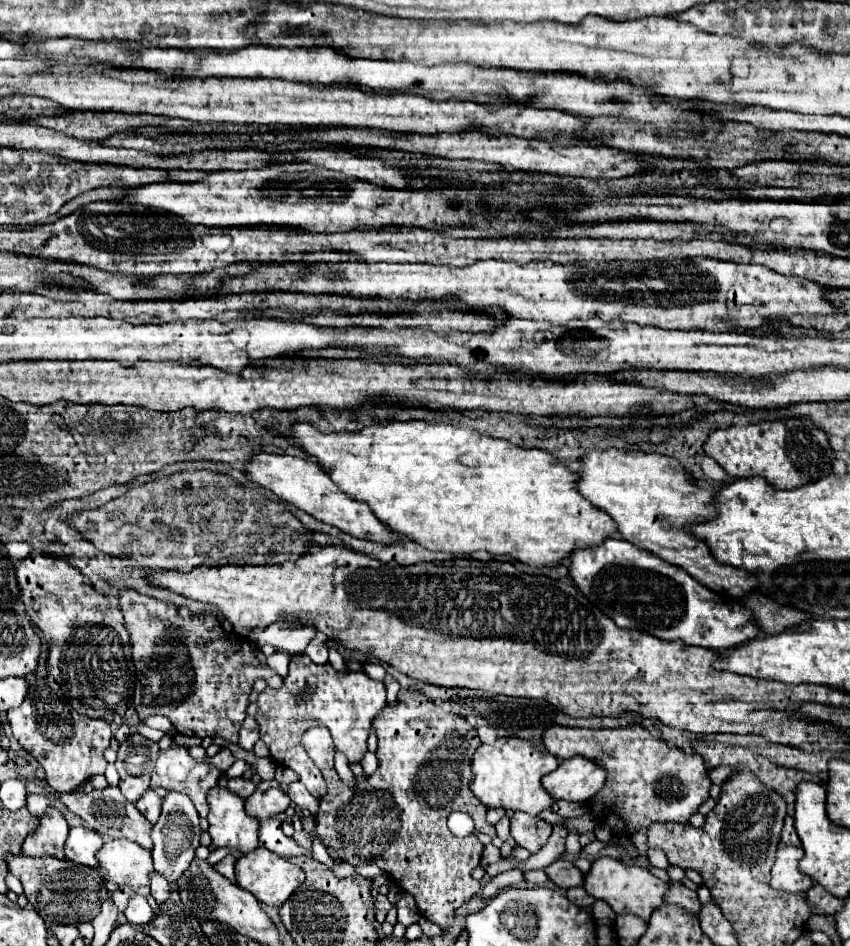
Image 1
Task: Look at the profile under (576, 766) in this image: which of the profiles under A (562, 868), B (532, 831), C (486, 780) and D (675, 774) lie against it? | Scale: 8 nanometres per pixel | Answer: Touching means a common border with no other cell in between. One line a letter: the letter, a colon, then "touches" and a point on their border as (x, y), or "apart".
A: apart
B: apart
C: touches (542, 783)
D: touches (594, 762)

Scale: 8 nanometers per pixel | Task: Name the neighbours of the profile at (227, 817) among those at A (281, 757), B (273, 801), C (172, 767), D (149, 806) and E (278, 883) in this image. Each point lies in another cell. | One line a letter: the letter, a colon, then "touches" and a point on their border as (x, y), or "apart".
A: apart
B: touches (248, 813)
C: touches (206, 799)
D: apart
E: touches (250, 851)

